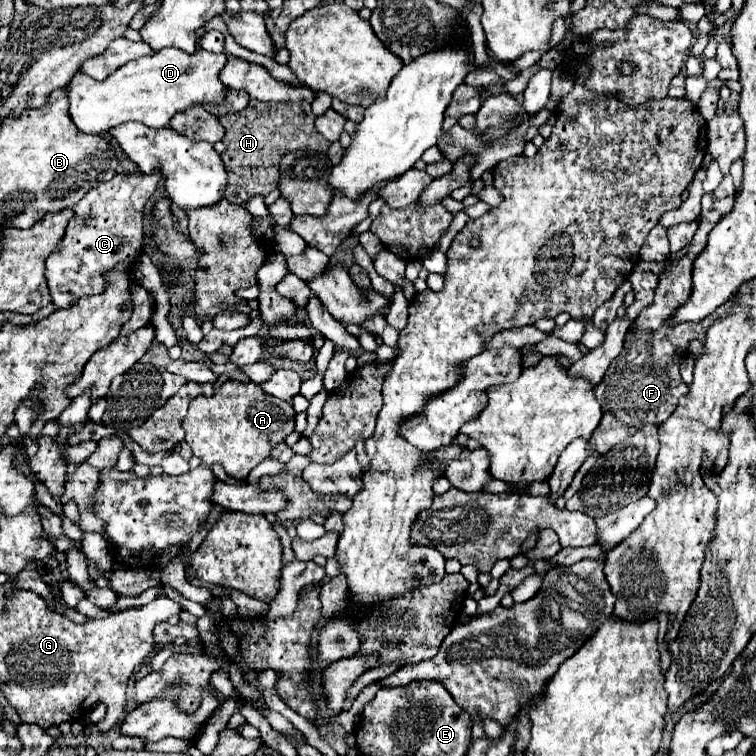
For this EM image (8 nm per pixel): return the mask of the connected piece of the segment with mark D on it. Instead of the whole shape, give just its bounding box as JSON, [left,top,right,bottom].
[66,48,226,134]

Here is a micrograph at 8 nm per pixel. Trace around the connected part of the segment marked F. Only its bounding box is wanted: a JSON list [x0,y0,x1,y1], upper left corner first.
[588,174,736,456]

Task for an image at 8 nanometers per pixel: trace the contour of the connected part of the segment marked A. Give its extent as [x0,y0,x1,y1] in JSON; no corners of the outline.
[182,380,294,480]

